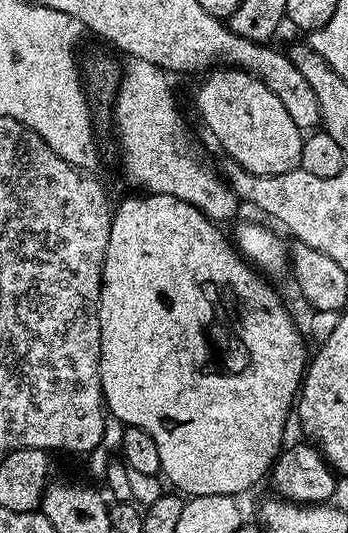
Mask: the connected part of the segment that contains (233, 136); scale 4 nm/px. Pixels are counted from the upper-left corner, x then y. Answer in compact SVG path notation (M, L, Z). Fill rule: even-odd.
M222 70L202 88L198 96L198 108L202 111L202 120L210 127L210 132L222 143L222 148L235 160L239 169L255 176L275 176L281 172L295 171L302 163L303 129L292 122L286 104L263 81L241 71Z

